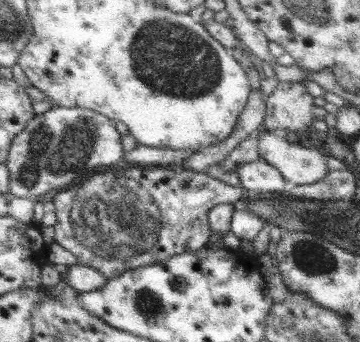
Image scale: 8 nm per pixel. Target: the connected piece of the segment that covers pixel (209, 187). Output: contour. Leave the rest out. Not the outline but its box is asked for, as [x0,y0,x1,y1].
[51,167,260,279]

